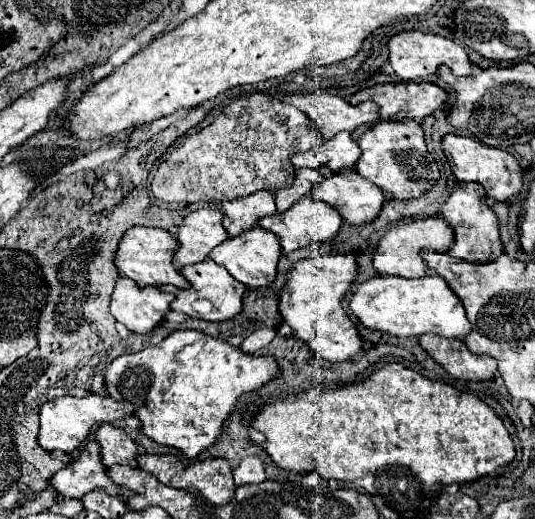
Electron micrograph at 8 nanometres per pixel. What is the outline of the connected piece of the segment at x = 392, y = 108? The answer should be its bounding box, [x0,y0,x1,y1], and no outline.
[354,83,446,121]

